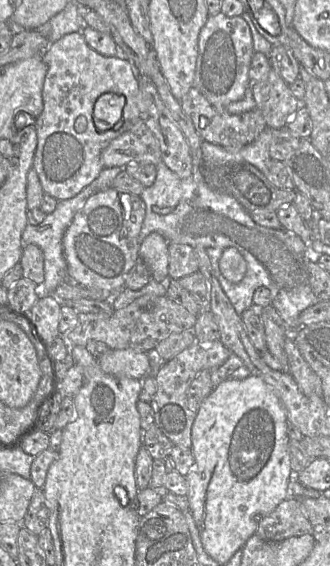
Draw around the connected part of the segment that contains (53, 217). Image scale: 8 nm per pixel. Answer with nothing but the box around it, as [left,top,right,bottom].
[22,167,123,294]

